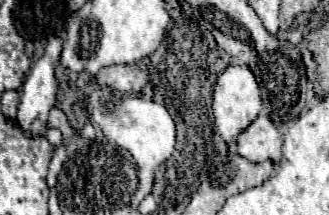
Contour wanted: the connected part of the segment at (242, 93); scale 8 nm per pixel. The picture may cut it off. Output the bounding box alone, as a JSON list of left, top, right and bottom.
[212,65,262,147]

